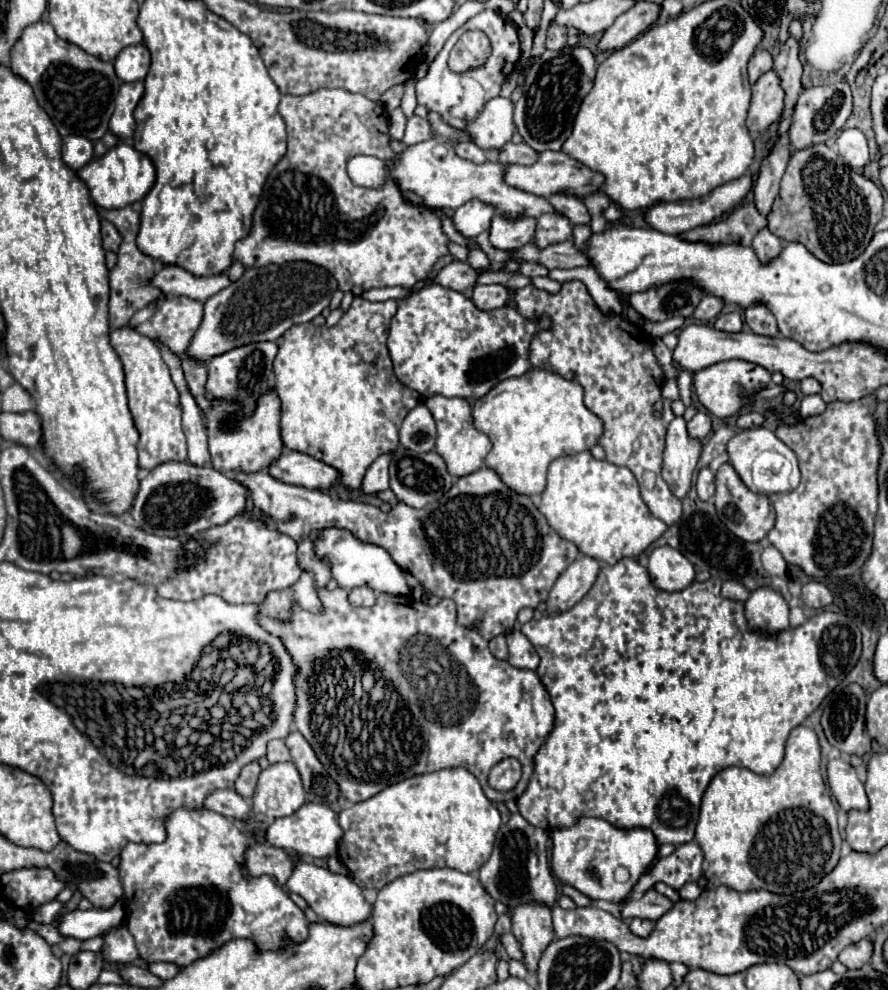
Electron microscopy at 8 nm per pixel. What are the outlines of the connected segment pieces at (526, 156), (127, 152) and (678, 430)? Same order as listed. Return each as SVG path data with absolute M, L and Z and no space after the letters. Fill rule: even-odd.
M504 144L504 148L500 148L500 156L498 160L502 164L520 164L520 166L528 166L528 164L534 164L536 162L536 156L538 152L528 148L528 144Z
M120 142L118 146L108 150L104 156L90 160L76 174L88 186L90 198L100 208L124 208L124 206L138 202L148 194L148 190L152 188L152 184L156 180L156 170L154 170L152 160L148 156L144 156L142 152L134 150L126 142Z
M682 416L670 422L662 464L662 478L678 498L684 498L688 494L696 462L702 454L702 440L692 438L686 430L686 424L688 422Z

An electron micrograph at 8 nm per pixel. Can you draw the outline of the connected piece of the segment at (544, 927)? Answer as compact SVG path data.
M524 902L510 910L512 934L522 944L528 970L534 974L546 946L556 940L550 908L542 902Z

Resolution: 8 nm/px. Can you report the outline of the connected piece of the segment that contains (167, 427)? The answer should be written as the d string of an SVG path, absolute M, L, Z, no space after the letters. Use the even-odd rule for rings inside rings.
M130 326L112 330L110 342L124 364L128 406L130 406L134 424L140 432L140 442L138 442L140 468L150 470L156 464L162 464L168 460L186 460L188 450L186 450L186 436L182 432L180 400L168 368L164 368L164 360L160 360L160 350L156 348L156 344L152 344L150 338L142 336Z

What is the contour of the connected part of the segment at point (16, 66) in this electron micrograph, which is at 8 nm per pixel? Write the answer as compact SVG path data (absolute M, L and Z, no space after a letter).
M36 22L24 30L12 48L10 70L32 86L38 104L48 112L60 136L78 134L96 142L108 132L114 98L120 88L112 62L102 62L78 46L64 42L48 22Z

